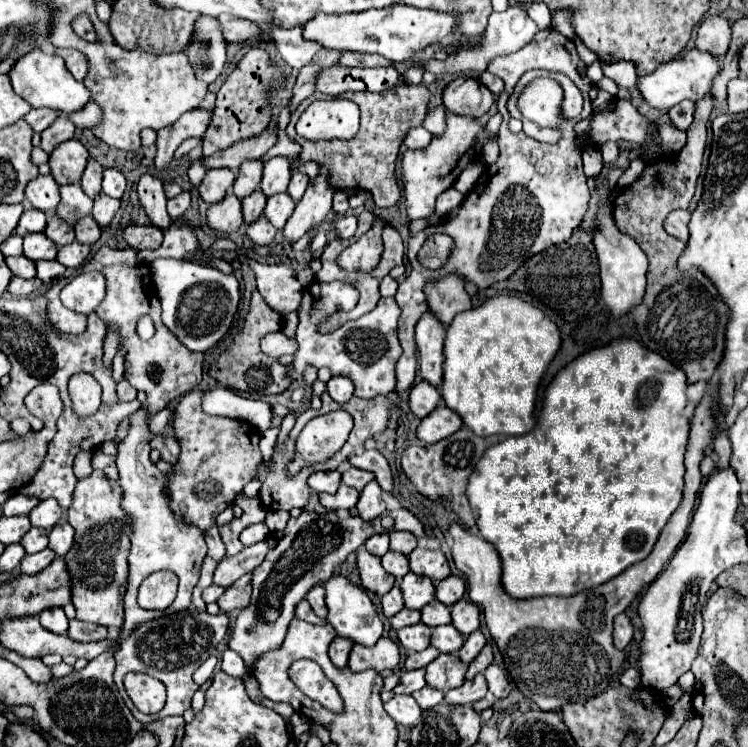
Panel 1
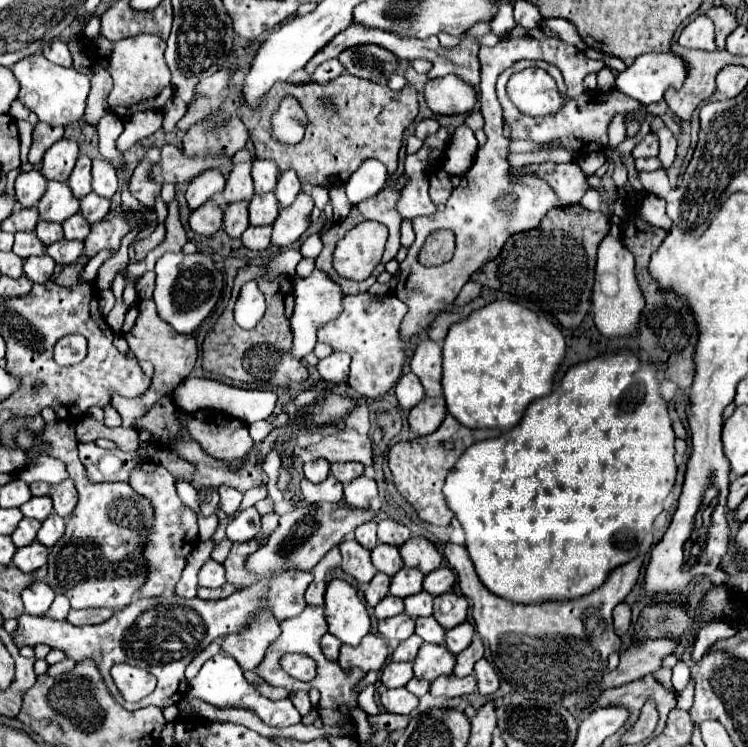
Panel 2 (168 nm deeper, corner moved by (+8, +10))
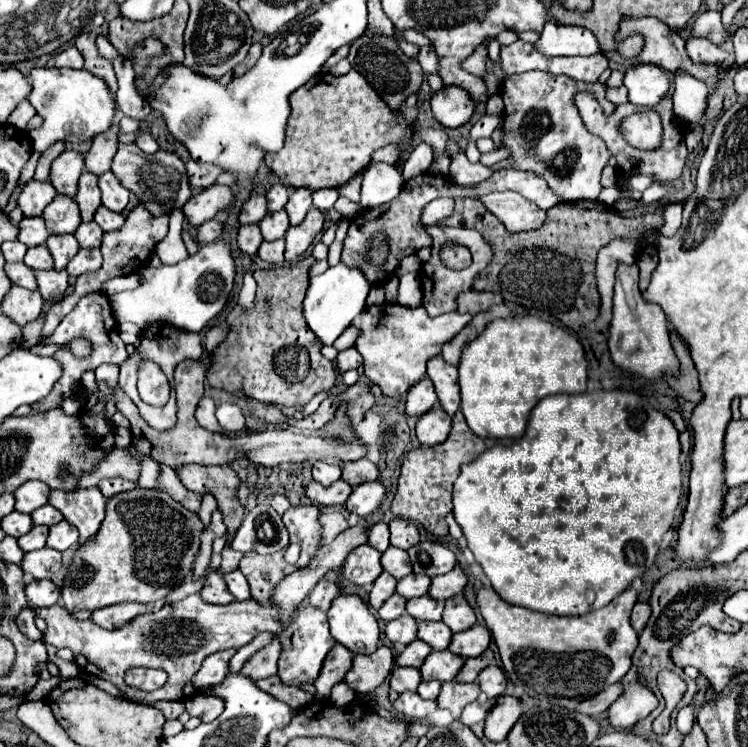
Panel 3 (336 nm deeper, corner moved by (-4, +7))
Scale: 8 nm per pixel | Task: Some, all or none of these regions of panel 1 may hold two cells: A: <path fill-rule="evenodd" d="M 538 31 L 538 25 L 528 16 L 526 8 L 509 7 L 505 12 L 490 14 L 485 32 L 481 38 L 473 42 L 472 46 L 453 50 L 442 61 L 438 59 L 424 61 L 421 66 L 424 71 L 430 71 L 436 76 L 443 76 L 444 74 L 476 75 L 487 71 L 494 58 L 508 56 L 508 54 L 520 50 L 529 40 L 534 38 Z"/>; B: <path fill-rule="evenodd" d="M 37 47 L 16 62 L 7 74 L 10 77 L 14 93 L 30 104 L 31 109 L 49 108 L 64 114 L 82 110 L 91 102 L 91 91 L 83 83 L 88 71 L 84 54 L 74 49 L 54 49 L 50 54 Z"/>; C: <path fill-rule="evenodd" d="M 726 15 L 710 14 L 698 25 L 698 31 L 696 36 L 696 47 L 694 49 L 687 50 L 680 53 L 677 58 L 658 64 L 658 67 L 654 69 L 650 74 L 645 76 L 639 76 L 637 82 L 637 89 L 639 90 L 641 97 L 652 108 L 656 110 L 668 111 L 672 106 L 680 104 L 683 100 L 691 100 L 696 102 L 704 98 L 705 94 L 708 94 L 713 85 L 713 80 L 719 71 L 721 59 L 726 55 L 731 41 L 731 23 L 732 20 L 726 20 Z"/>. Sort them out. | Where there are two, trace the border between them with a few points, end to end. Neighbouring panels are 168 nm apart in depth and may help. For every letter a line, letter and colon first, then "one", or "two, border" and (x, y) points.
A: one
B: two, border (53, 50), (63, 60), (68, 72), (82, 82)
C: two, border (695, 48), (708, 53), (720, 59)

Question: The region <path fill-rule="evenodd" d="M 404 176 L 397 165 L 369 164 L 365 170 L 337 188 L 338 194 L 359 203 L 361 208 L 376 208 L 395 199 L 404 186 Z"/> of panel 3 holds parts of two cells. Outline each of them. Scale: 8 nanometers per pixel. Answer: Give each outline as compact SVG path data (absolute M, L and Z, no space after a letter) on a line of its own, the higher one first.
M373 163L365 168L361 184L361 201L363 209L376 208L395 199L404 186L404 176L397 165Z
M360 170L359 174L352 177L348 183L337 188L338 194L345 198L350 199L353 203L359 203L361 201L361 184L363 181L365 170Z

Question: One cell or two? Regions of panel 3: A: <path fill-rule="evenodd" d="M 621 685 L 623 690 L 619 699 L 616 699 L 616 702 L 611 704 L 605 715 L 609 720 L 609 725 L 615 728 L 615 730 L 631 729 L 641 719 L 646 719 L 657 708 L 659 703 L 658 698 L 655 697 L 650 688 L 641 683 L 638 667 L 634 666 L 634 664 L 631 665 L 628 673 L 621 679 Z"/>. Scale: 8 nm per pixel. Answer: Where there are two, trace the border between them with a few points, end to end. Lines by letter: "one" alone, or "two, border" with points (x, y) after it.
A: one

